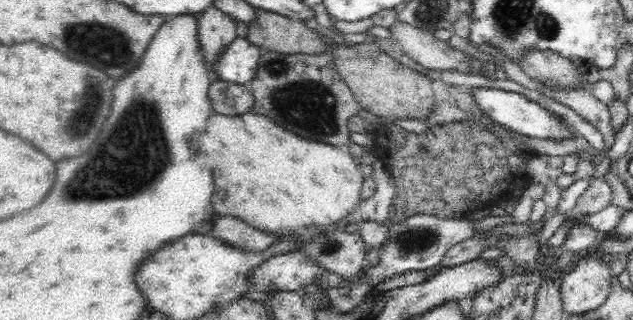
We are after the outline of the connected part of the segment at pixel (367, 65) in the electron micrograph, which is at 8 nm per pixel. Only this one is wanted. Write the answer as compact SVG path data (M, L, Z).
M373 41L350 47L337 45L333 49L333 56L336 58L334 66L338 74L349 85L353 96L364 111L392 119L426 119L431 112L430 109L434 106L431 80L389 57L381 46Z

